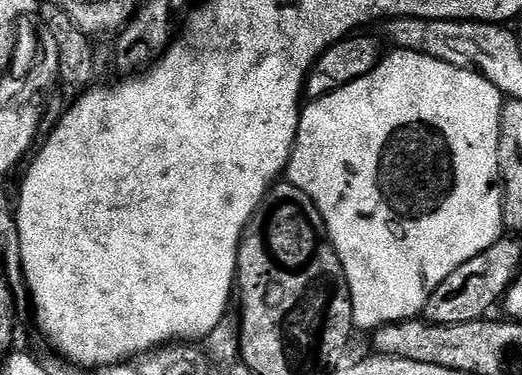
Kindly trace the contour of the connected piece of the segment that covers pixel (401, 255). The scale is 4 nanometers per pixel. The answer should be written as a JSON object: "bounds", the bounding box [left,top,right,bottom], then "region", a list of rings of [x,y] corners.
{"bounds":[285,50,505,330],"region":[[[395,50],[392,53],[392,56],[384,55],[378,66],[369,74],[357,78],[357,82],[349,82],[336,92],[310,101],[300,111],[295,148],[291,151],[291,162],[285,173],[290,183],[309,194],[309,198],[323,215],[327,236],[335,247],[336,254],[341,258],[345,278],[349,282],[355,328],[359,330],[374,330],[382,324],[416,319],[422,313],[425,302],[429,302],[433,290],[437,290],[437,286],[441,286],[441,282],[445,282],[445,278],[449,278],[449,274],[453,274],[457,266],[465,266],[469,258],[477,258],[477,254],[489,250],[489,246],[496,244],[505,232],[503,186],[497,162],[499,119],[505,99],[503,93],[497,90],[497,86],[493,86],[493,82],[489,82],[482,74],[472,69],[449,66],[449,62],[441,62],[437,58],[429,58],[416,52]]]}

